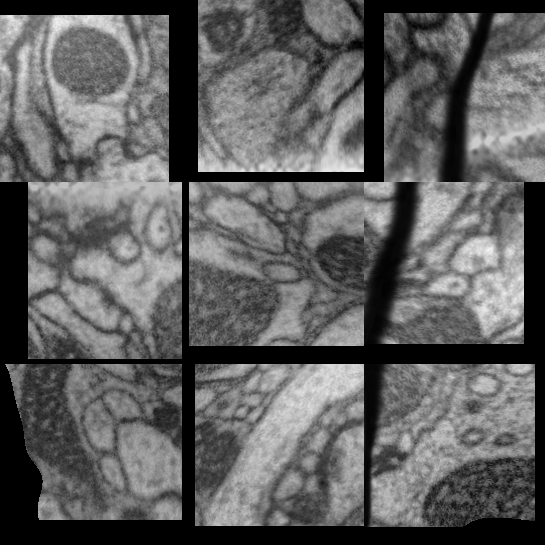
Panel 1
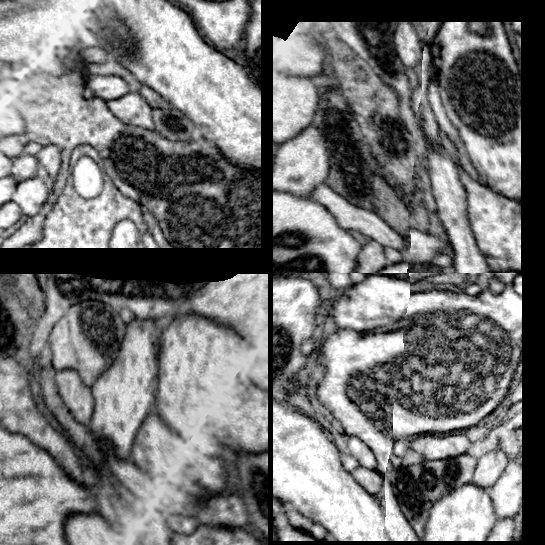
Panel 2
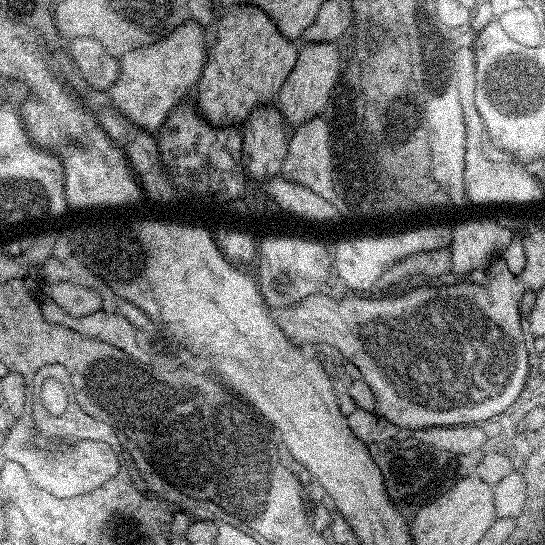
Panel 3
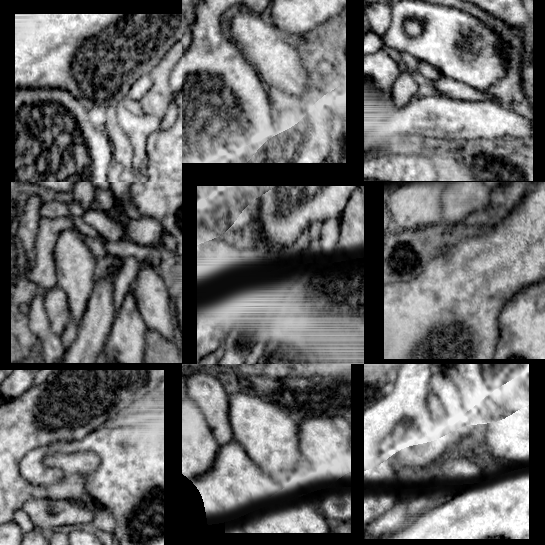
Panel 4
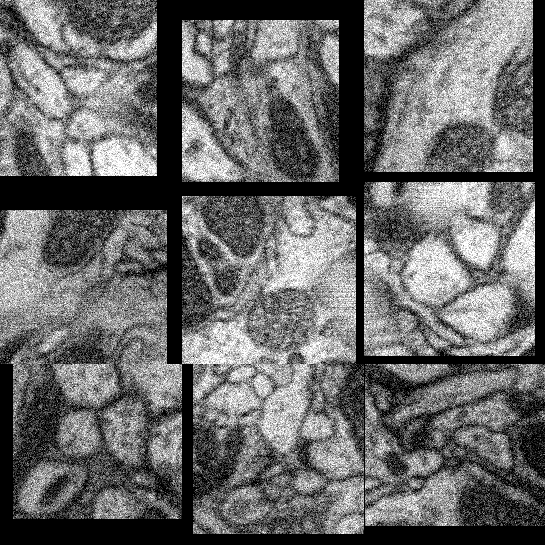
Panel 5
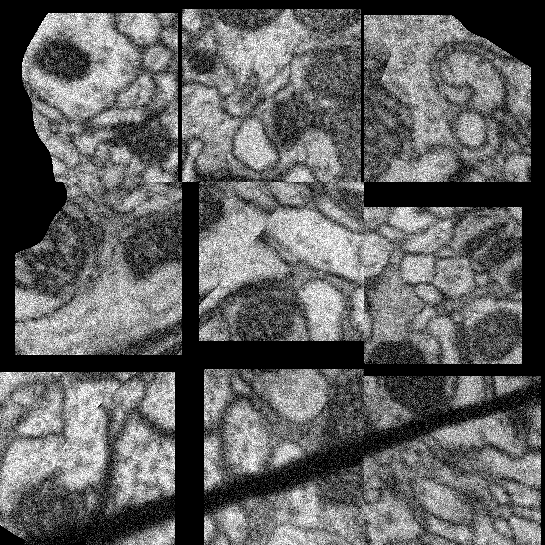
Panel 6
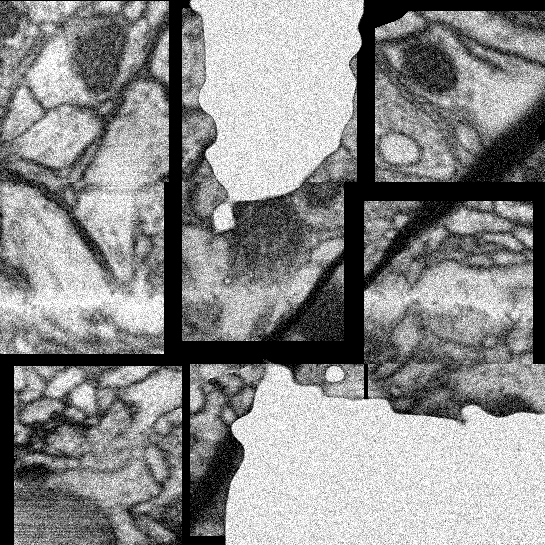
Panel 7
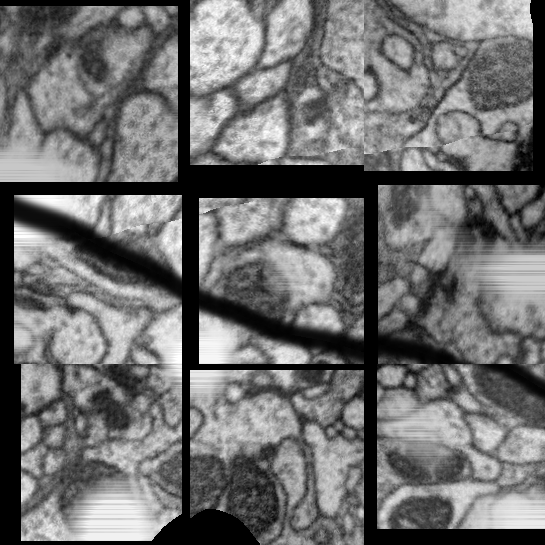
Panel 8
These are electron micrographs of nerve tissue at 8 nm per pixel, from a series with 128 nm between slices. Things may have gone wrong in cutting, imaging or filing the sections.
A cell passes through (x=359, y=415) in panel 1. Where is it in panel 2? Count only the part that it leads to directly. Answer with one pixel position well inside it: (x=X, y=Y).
(x=296, y=519)

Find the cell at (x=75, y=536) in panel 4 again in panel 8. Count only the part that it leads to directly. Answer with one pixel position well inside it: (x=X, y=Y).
(x=54, y=462)

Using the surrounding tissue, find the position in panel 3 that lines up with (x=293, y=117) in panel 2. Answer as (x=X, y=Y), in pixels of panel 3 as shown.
(x=319, y=77)

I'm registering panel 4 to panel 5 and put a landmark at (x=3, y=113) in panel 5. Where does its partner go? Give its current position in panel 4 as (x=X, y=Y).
(x=325, y=31)

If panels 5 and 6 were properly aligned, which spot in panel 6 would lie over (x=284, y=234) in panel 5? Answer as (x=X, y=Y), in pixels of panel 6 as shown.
(x=264, y=80)

